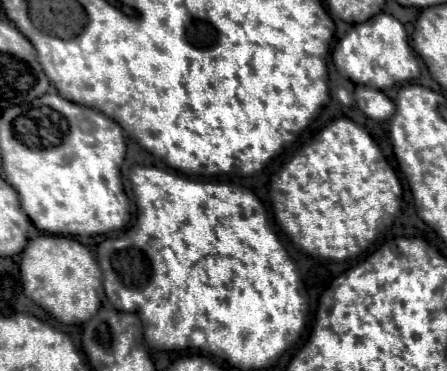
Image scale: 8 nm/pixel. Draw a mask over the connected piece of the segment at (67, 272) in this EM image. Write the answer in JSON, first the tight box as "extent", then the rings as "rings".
{"extent":[20,234,102,324],"rings":[[[42,234],[30,240],[22,252],[20,276],[24,294],[62,324],[84,324],[100,308],[100,298],[96,294],[96,288],[102,284],[100,266],[92,252],[74,238]]]}

